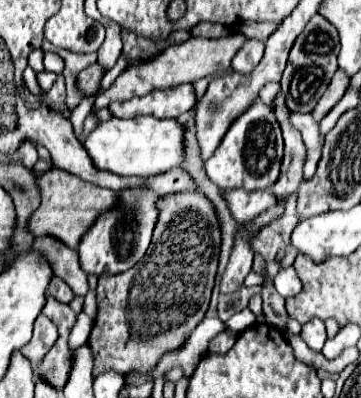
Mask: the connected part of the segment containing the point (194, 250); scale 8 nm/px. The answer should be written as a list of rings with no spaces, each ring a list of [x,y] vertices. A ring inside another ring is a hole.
[[[182,191],[162,197],[158,207],[160,217],[142,265],[136,263],[136,267],[126,273],[102,275],[98,279],[98,315],[88,339],[88,347],[94,357],[92,377],[110,369],[124,377],[130,373],[152,371],[162,355],[178,349],[206,315],[220,255],[220,227],[212,203],[196,191]]]

